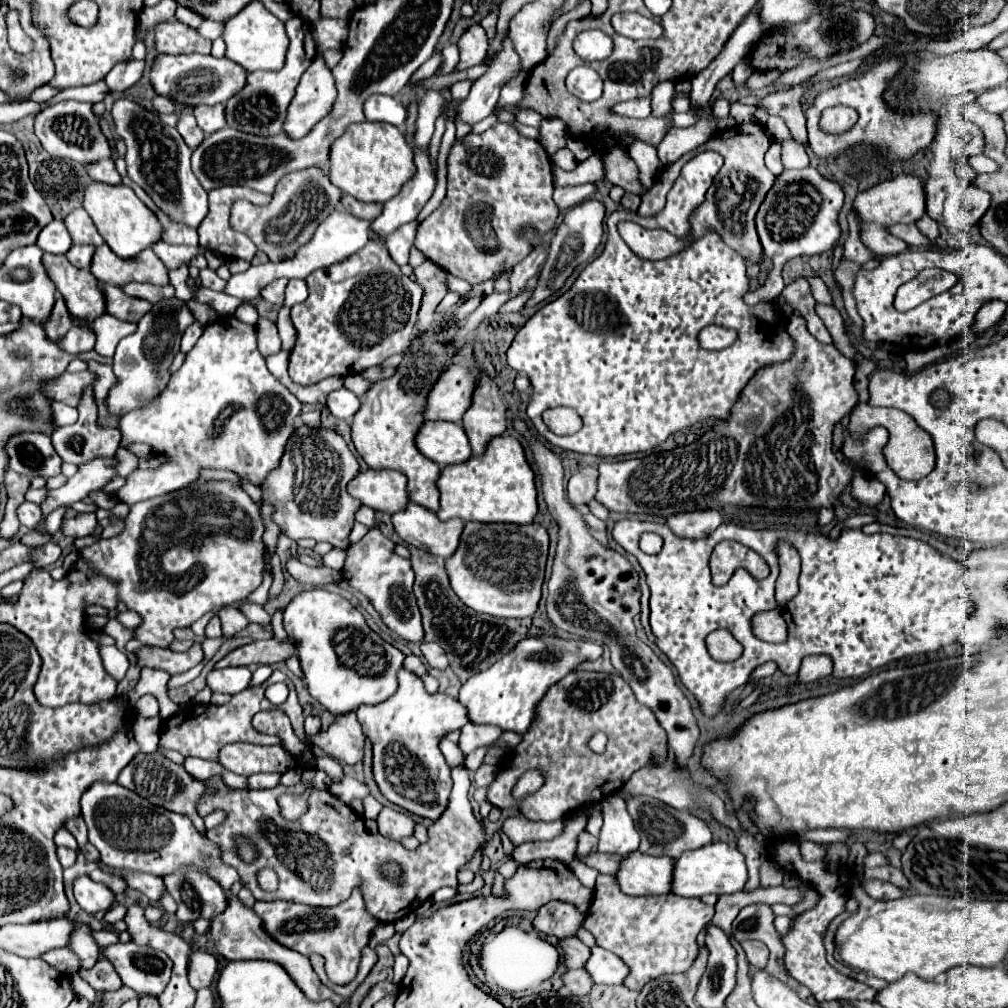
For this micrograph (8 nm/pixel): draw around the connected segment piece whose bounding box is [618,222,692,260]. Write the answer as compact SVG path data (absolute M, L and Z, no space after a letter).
M620 222L618 230L620 230L624 242L630 246L630 250L634 250L636 256L648 258L648 260L668 258L692 242L692 240L688 240L688 236L678 238L664 228L646 230L634 222Z

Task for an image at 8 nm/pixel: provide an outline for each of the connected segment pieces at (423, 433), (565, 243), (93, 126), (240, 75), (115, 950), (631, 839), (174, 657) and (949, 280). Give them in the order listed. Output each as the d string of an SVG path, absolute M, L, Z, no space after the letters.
M424 422L416 436L416 446L426 458L434 460L442 468L466 462L472 456L470 440L462 424L454 422Z
M598 200L582 202L576 208L566 212L566 218L564 218L562 226L558 228L556 236L552 238L548 260L546 260L546 264L542 266L542 270L538 274L538 284L532 290L532 296L528 298L524 308L536 306L536 304L548 300L554 292L558 292L564 286L566 278L574 272L576 266L580 266L580 264L584 264L586 260L592 258L592 254L600 246L600 240L602 240L602 234L604 234L604 212L606 212L604 204L598 202Z
M58 102L34 118L34 134L40 138L46 152L50 152L56 158L70 158L80 164L90 164L102 158L110 158L110 146L106 136L100 132L98 120L92 114L92 104L86 102Z
M160 54L152 66L152 86L160 96L170 96L170 98L178 98L178 94L192 94L194 104L218 104L218 102L228 102L228 98L232 98L232 94L238 94L244 88L248 72L238 66L236 62L228 60L228 58L214 58L214 56L202 56L202 54L182 54L182 56L168 56L168 54Z
M136 942L112 944L102 954L116 966L124 986L138 994L160 996L170 982L172 960L150 946L138 946Z
M608 796L602 802L604 826L600 830L600 852L612 854L632 854L640 846L640 834L626 810L626 802L620 796Z
M194 642L194 646L186 652L172 652L172 650L164 650L156 646L154 648L144 646L136 650L136 658L140 668L161 669L172 676L196 666L202 660L202 648L200 648L200 642Z
M922 270L914 280L906 282L897 290L894 306L900 312L906 312L920 305L924 300L938 296L950 290L956 284L956 276L944 270Z

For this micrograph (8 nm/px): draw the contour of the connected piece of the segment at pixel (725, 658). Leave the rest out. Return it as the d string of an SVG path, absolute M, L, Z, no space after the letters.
M714 630L706 638L706 644L708 644L710 656L720 662L732 662L732 660L740 658L740 654L742 654L740 642L736 642L736 638L732 638L732 634L728 630Z

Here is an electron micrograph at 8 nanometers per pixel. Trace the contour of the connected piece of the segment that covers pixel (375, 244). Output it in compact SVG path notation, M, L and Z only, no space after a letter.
M370 240L348 260L312 272L306 282L310 296L302 304L292 306L292 322L298 330L298 340L294 350L290 352L288 370L290 378L296 384L310 386L330 376L360 374L366 368L382 364L388 356L400 354L408 348L422 300L422 288L400 272L398 264L390 258L384 242Z

